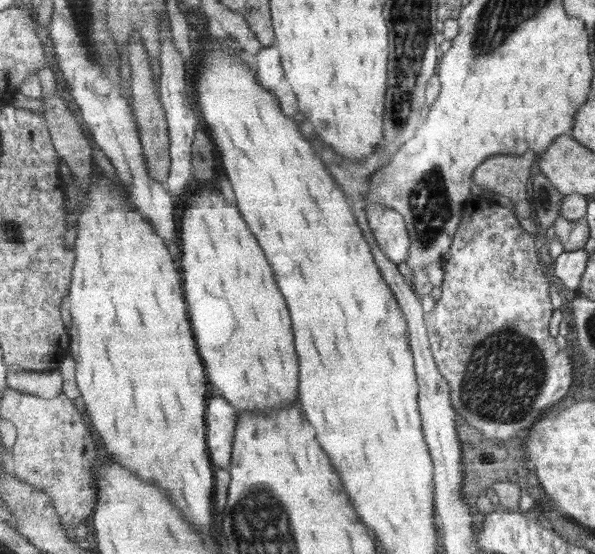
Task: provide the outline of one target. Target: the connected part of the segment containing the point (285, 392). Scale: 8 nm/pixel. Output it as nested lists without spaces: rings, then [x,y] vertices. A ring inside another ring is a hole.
[[[196,187],[190,192],[193,195],[183,201],[183,214],[181,218],[181,235],[183,238],[183,266],[181,273],[184,274],[184,293],[188,299],[188,311],[191,312],[191,320],[193,330],[196,332],[196,341],[200,347],[200,355],[202,356],[204,365],[208,369],[208,377],[214,385],[214,389],[218,387],[224,396],[238,411],[254,411],[269,412],[270,410],[282,409],[286,405],[292,405],[294,401],[298,401],[298,385],[300,385],[298,355],[296,355],[296,347],[294,347],[294,333],[292,333],[292,319],[290,319],[290,311],[286,305],[284,295],[278,289],[278,283],[274,279],[274,271],[258,243],[258,239],[254,237],[254,233],[248,229],[248,223],[244,221],[244,216],[238,207],[230,205],[226,201],[226,197],[210,187],[202,187],[200,191],[196,191]]]

